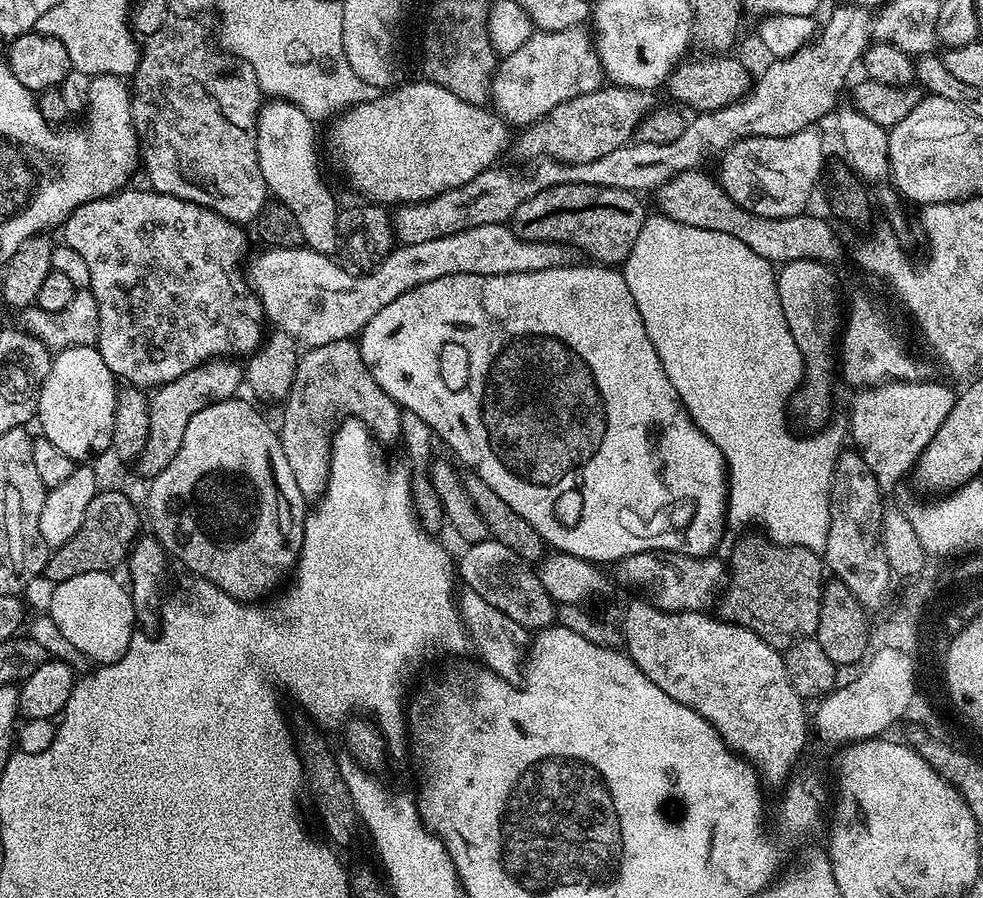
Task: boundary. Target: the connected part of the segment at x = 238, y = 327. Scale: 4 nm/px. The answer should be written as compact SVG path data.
M125 187L113 196L103 196L78 206L68 215L62 225L63 243L70 250L78 250L78 254L82 254L86 266L90 269L90 290L98 302L98 314L100 315L98 338L94 347L102 354L102 362L106 362L106 366L110 366L112 375L116 377L117 381L134 388L155 390L166 382L174 382L174 378L182 378L182 374L186 374L186 370L194 370L205 360L241 358L240 356L244 358L253 353L265 339L266 317L264 308L256 299L247 279L242 278L241 269L240 272L236 269L236 263L240 259L242 259L241 261L245 259L244 251L248 248L248 240L244 237L245 229L239 224L222 218L218 213L211 212L208 208L179 200L173 196L163 196L160 192L151 190L143 192L140 188L132 187Z

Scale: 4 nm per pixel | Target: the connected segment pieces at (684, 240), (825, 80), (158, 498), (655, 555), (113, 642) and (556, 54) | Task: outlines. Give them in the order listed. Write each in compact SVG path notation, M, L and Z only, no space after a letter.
M649 215L645 219L642 230L638 233L638 239L634 241L634 250L630 250L628 259L622 265L622 271L626 278L626 286L630 286L630 294L634 294L634 306L638 306L638 314L642 314L642 326L646 326L646 334L658 354L666 378L670 378L670 386L674 386L677 400L684 405L688 417L696 423L698 430L702 430L702 434L706 434L706 438L710 438L710 442L714 442L714 446L718 446L718 450L724 455L724 463L728 466L727 523L731 527L733 524L736 528L748 528L751 524L757 524L758 527L768 531L765 532L767 539L774 544L823 549L828 543L830 530L828 495L832 485L832 471L836 469L836 460L846 444L846 428L843 423L842 425L829 423L820 430L825 432L820 432L817 436L795 436L788 429L787 412L789 414L790 401L803 383L804 364L802 353L798 350L793 335L790 334L786 317L782 312L774 265L766 258L758 258L758 254L754 254L754 250L750 250L746 242L738 242L738 238L730 238L730 234L722 234L718 230L698 230L698 226L682 226L682 222L674 222L666 215L655 215Z
M841 3L837 6L836 9L833 10L832 13L828 16L828 21L825 24L821 23L819 25L818 31L815 36L812 37L808 43L804 44L799 48L797 52L792 56L787 56L786 58L782 58L781 60L773 59L771 61L772 65L769 66L768 69L765 70L761 76L758 76L758 79L753 83L749 93L744 97L743 100L737 100L736 103L731 104L730 106L726 106L725 108L718 109L717 112L702 112L696 115L693 115L694 118L691 117L687 121L685 129L682 131L682 136L674 140L674 142L666 142L665 144L655 144L654 142L629 142L627 144L622 145L618 150L610 150L610 154L602 154L602 158L594 158L594 162L578 162L577 164L564 164L560 160L549 160L547 158L543 160L534 160L531 161L527 166L516 166L520 168L500 168L501 166L493 166L487 168L482 174L478 174L478 178L474 178L470 182L466 182L466 186L458 186L454 190L446 190L442 194L438 194L434 198L430 198L429 200L423 200L422 202L418 202L417 204L401 204L399 207L395 209L394 215L392 216L392 231L394 233L395 239L399 241L400 244L413 244L414 242L430 242L434 238L446 238L446 234L458 234L458 230L470 230L470 226L486 226L487 224L502 224L508 221L511 221L512 215L514 214L514 210L518 210L518 206L522 206L522 202L526 202L526 198L534 198L534 194L538 194L542 190L546 190L547 188L553 188L554 186L558 186L559 184L585 184L586 186L606 186L607 188L621 188L622 190L626 190L627 192L635 192L637 194L645 194L644 192L651 193L653 190L661 188L664 183L667 182L670 178L674 178L678 174L682 174L683 172L690 172L701 167L700 164L703 162L707 156L715 157L717 154L723 154L728 147L737 140L744 139L745 136L792 136L795 132L802 132L808 129L811 129L813 126L816 126L816 123L819 122L820 119L823 118L824 115L827 114L828 111L831 110L832 107L835 109L837 107L836 99L840 96L840 91L845 88L849 83L848 75L852 72L852 67L859 65L861 61L864 59L864 52L867 50L869 44L873 43L872 38L872 18L873 13L869 11L867 8L863 8L862 6L846 6Z
M233 398L231 400L216 400L213 404L207 404L202 410L198 410L198 414L194 414L194 418L190 418L190 422L186 426L186 434L182 434L182 446L178 446L178 454L174 454L174 459L170 461L170 466L166 466L166 470L162 470L157 476L151 477L150 483L152 484L148 488L148 512L146 508L146 516L152 519L152 528L150 528L151 535L155 536L160 541L162 547L164 547L165 553L169 557L172 556L176 560L181 560L186 567L189 568L193 573L193 577L201 580L209 580L214 586L218 586L226 594L230 594L236 600L243 600L245 602L256 602L259 601L259 596L264 596L284 575L287 577L289 573L295 569L296 561L300 559L300 547L304 541L304 522L306 519L306 501L302 490L298 490L298 482L294 482L294 474L290 471L290 466L286 463L286 454L282 454L282 442L280 441L277 429L272 428L267 424L266 421L260 417L260 412L252 404L247 404L246 401L240 400L241 398Z
M644 551L628 555L624 560L617 563L616 570L618 570L618 578L622 583L632 588L644 588L645 592L643 593L647 599L656 608L660 608L664 612L690 612L707 609L706 606L711 598L713 601L726 578L725 563L723 566L717 555L692 556L678 554L674 551Z
M90 571L75 575L74 578L61 580L50 596L48 613L56 622L56 626L75 648L82 651L86 658L101 667L121 660L129 649L129 644L136 633L138 621L133 608L131 591L116 578L112 572Z
M583 27L553 32L533 31L520 49L499 61L492 78L490 104L505 124L527 126L533 120L550 114L554 106L562 106L562 102L570 102L572 98L601 88L606 80L604 68L593 37L584 31Z

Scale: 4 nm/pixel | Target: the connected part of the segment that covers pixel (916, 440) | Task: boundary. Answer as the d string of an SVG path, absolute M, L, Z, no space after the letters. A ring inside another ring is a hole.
M888 381L861 389L850 408L848 434L853 447L874 474L881 491L888 492L913 469L919 456L933 440L938 427L953 409L957 391L946 384L919 381Z

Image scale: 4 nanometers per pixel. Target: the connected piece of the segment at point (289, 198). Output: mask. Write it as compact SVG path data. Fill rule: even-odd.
M279 98L267 101L257 116L258 164L269 193L293 211L301 227L304 244L318 253L332 256L340 246L337 234L340 208L320 172L314 128L315 123L297 104Z

